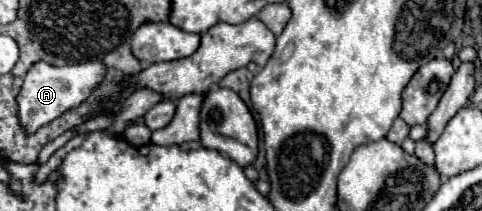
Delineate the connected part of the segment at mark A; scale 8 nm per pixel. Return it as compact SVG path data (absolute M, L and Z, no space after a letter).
M44 61L34 63L26 75L26 85L22 85L22 91L18 95L18 107L20 107L18 115L20 115L22 127L28 133L34 133L38 127L50 123L66 109L80 105L90 95L90 91L102 81L102 77L104 77L104 67L100 61L64 65L64 67L54 67Z

